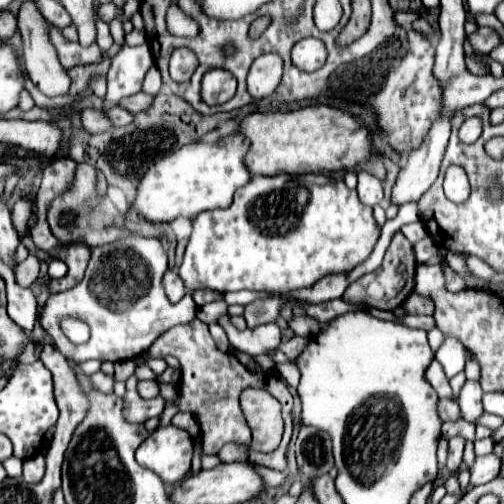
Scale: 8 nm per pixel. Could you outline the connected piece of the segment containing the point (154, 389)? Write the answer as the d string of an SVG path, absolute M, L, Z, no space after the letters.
M140 381L138 383L138 393L140 393L142 399L158 397L158 383L156 381Z

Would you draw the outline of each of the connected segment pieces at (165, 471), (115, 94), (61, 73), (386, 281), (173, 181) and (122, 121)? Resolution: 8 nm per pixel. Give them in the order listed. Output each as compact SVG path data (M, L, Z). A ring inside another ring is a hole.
M168 425L158 427L148 439L136 449L136 461L154 471L166 485L178 485L190 473L192 461L192 439L186 431Z
M148 43L138 47L124 45L116 57L110 59L111 67L107 73L107 93L104 97L110 105L120 105L124 97L130 97L142 89L146 71L154 63Z
M34 1L22 3L20 13L18 13L18 29L20 29L22 41L24 41L22 59L24 59L24 65L26 65L26 71L28 71L28 77L32 79L32 83L34 83L46 97L62 97L62 95L68 95L68 91L70 91L70 77L68 77L68 73L62 69L62 65L60 65L58 57L56 57L54 47L48 43L48 31L46 31L46 29L48 29L48 23L46 23L46 19L38 13Z
M398 231L394 233L392 237L392 243L384 255L384 261L380 265L380 269L372 271L372 273L366 273L362 275L356 283L352 283L342 299L346 303L368 303L372 307L378 307L378 309L388 309L392 311L394 307L402 305L408 295L414 291L414 273L416 273L416 259L414 259L414 251L412 251L412 245L408 243L408 239Z
M232 131L216 141L196 141L184 145L146 171L138 187L134 209L148 221L166 223L174 221L176 217L194 219L202 211L228 207L232 203L234 191L244 187L252 177L244 163L248 149L250 141L244 139L240 131ZM242 143L246 143L246 147Z
M112 107L112 109L108 109L108 115L112 117L116 127L126 127L134 121L134 115L130 111L126 111L124 107Z

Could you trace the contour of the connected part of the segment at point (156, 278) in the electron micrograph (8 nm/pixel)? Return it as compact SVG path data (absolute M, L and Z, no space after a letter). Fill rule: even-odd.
M128 237L110 245L94 247L84 279L64 293L54 293L46 301L40 313L40 325L52 335L56 349L76 359L78 363L88 359L98 361L128 361L136 359L150 349L150 345L170 327L188 325L196 319L198 305L192 295L186 293L176 305L168 301L162 289L162 275L168 269L168 257L158 239ZM142 269L146 273L142 273ZM72 315L84 319L90 325L90 339L82 347L72 347L60 331L60 319Z

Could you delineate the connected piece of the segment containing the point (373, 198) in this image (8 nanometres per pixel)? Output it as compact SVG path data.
M366 171L358 173L358 189L356 191L358 191L360 201L364 205L368 205L368 207L374 207L374 205L382 203L382 199L384 199L382 183L374 175L370 175Z

